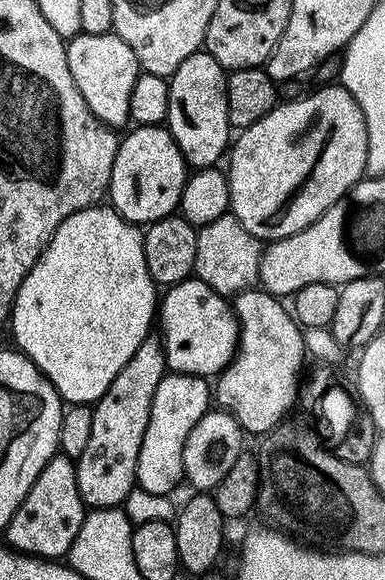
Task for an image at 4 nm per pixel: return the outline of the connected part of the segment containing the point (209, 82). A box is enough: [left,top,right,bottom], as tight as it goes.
[165,49,232,168]

